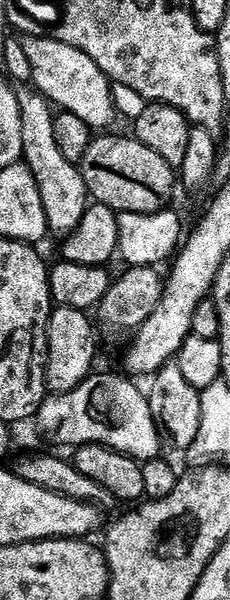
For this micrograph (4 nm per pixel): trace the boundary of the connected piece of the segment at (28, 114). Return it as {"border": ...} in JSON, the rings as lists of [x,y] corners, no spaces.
{"border":[[[20,90],[16,93],[22,118],[22,150],[24,151],[22,160],[36,179],[38,194],[41,195],[44,214],[48,219],[49,233],[67,234],[75,228],[84,211],[88,209],[90,203],[88,187],[84,184],[79,167],[68,160],[62,154],[58,142],[54,142],[54,112],[49,101],[40,92],[29,91]]]}

